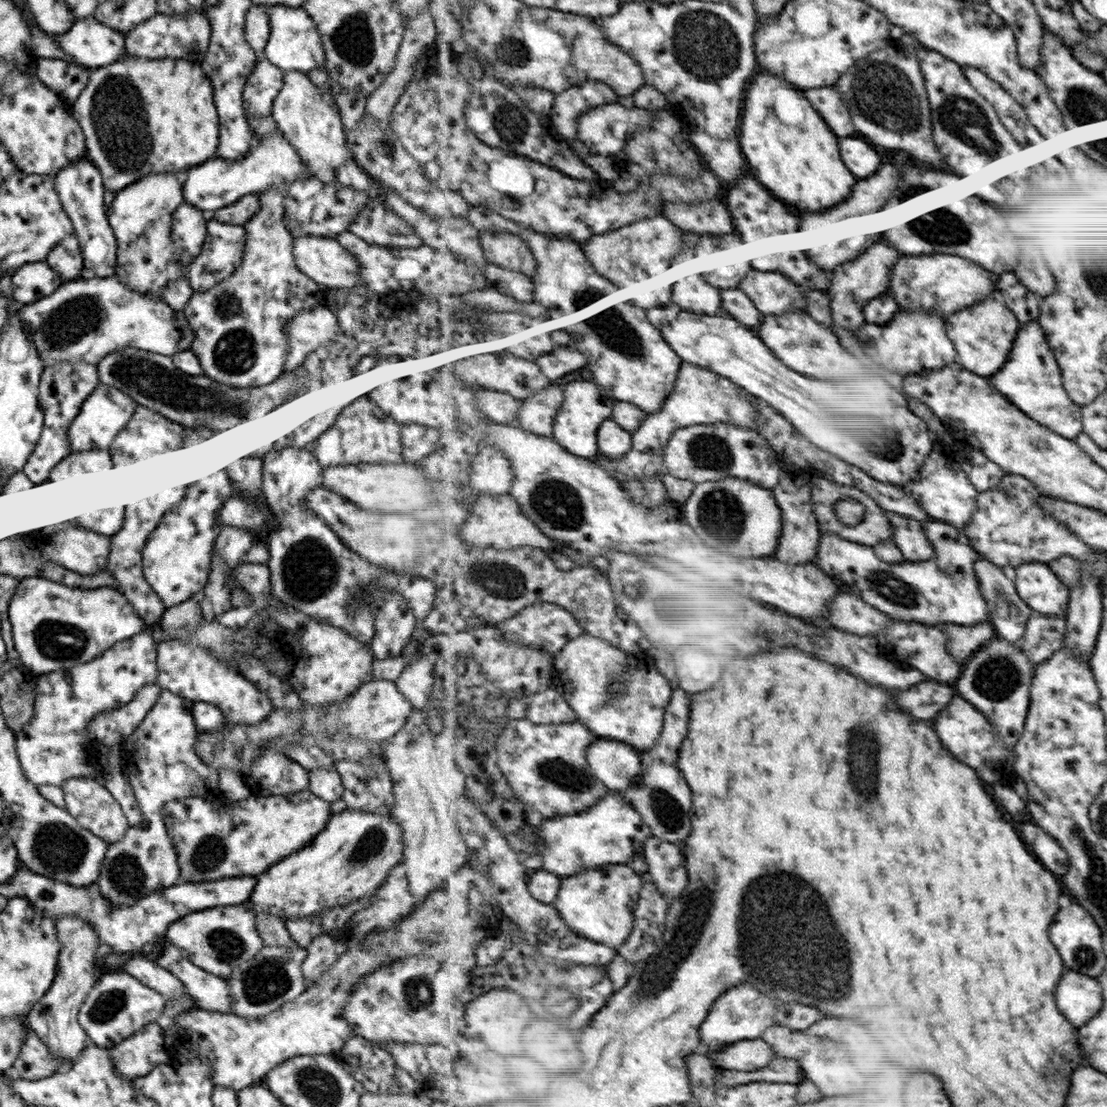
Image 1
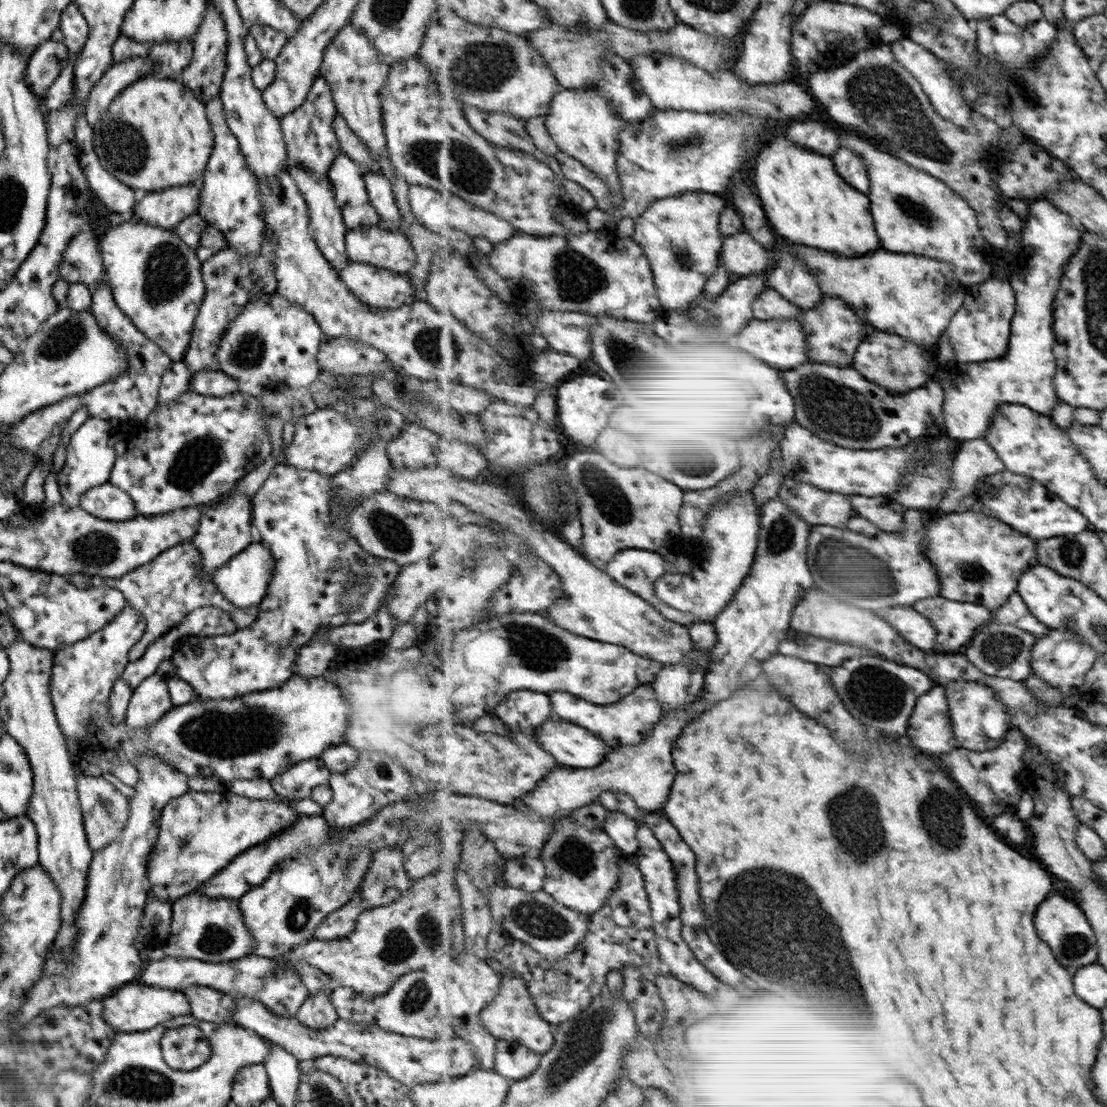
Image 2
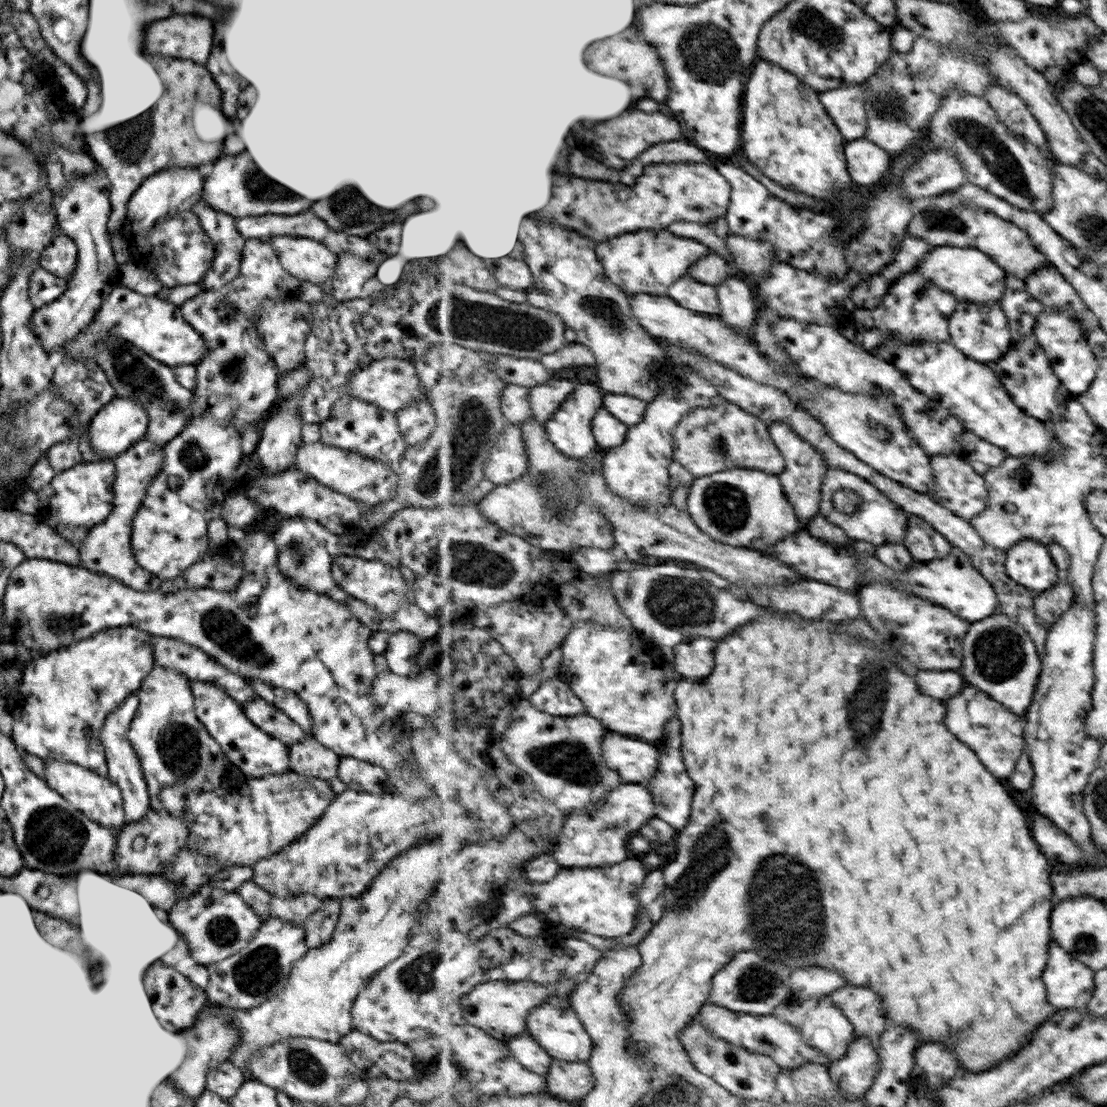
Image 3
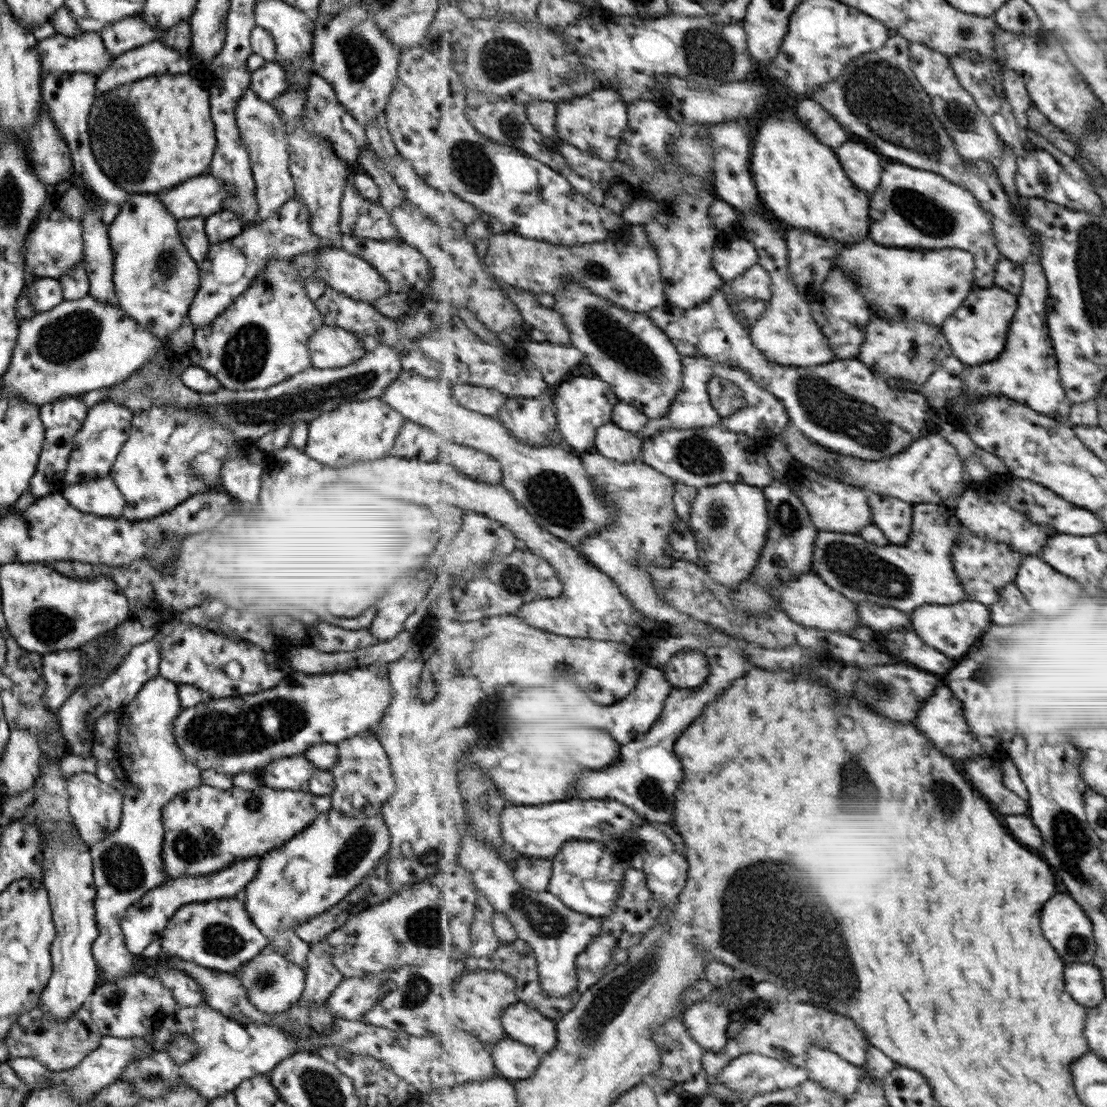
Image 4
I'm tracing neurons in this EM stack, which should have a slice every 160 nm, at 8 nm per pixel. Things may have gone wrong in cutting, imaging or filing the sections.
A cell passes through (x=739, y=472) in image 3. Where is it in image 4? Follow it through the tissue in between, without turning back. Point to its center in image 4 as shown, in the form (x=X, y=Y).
(x=731, y=521)

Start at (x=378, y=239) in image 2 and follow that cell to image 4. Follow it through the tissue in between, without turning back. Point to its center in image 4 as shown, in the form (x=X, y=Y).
(x=405, y=269)

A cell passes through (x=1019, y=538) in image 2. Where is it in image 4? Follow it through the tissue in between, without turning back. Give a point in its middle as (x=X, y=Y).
(x=986, y=567)

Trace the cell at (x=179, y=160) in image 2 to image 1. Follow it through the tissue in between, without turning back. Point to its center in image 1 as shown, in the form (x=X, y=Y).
(x=141, y=116)

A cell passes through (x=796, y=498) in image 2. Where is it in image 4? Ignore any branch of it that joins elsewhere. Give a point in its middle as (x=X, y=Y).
(x=834, y=507)

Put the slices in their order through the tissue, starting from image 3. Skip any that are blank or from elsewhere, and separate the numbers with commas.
3, 1, 4, 2

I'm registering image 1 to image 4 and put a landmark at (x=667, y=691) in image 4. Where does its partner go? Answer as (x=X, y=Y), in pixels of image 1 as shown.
(x=669, y=697)

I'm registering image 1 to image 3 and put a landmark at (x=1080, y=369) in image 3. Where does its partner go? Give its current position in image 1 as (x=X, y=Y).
(x=1084, y=380)

